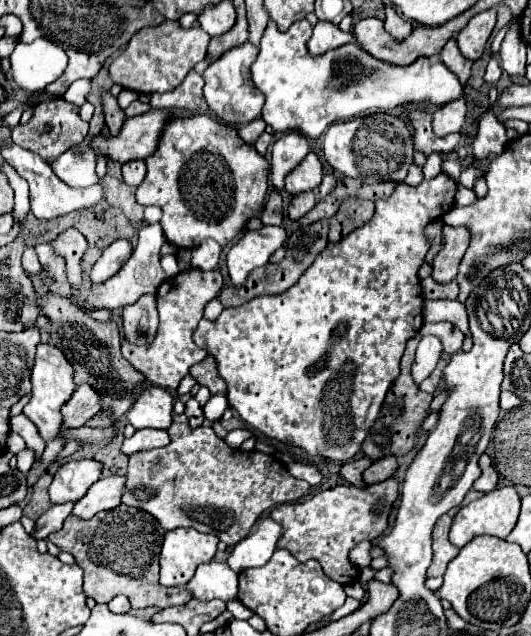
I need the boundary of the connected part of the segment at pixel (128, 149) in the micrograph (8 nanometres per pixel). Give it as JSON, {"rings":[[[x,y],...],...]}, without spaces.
{"rings":[[[150,110],[136,118],[126,118],[116,136],[96,134],[88,136],[86,142],[96,156],[106,156],[114,162],[130,162],[148,158],[158,144],[160,132],[172,114],[166,110]]]}

